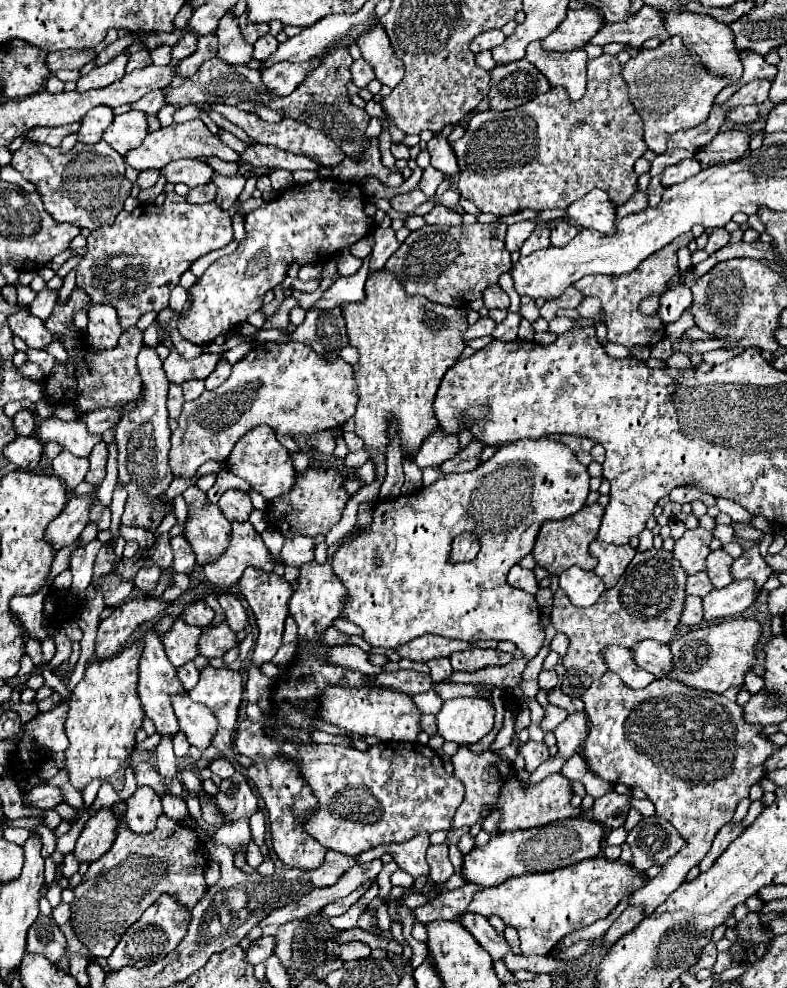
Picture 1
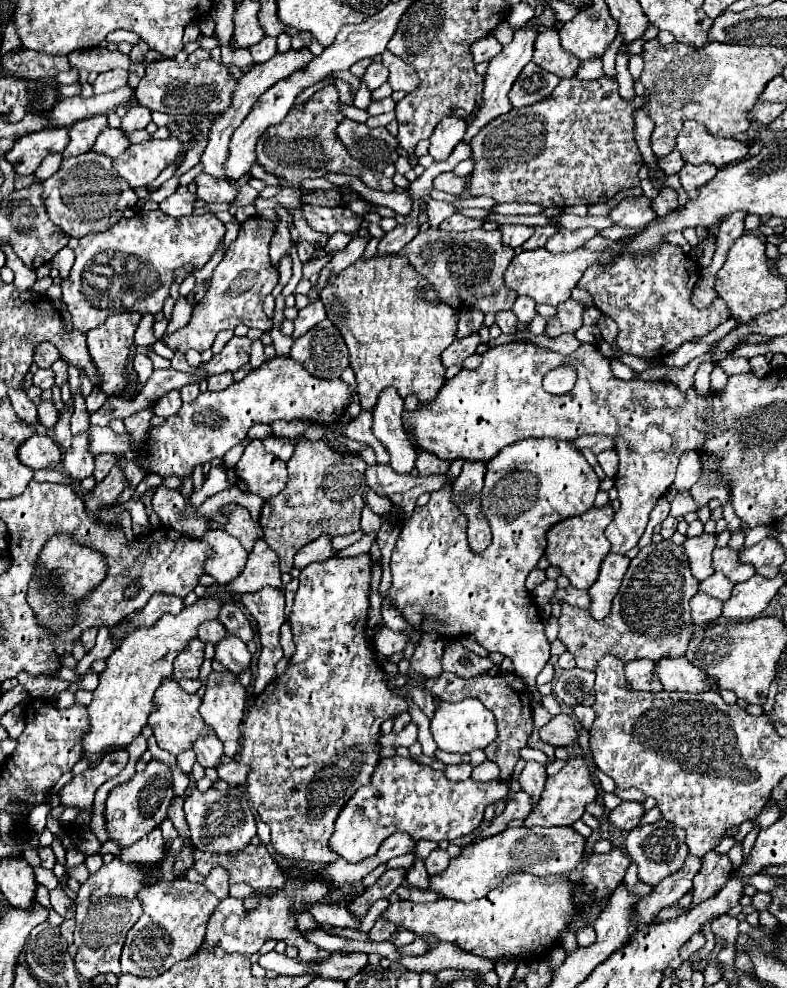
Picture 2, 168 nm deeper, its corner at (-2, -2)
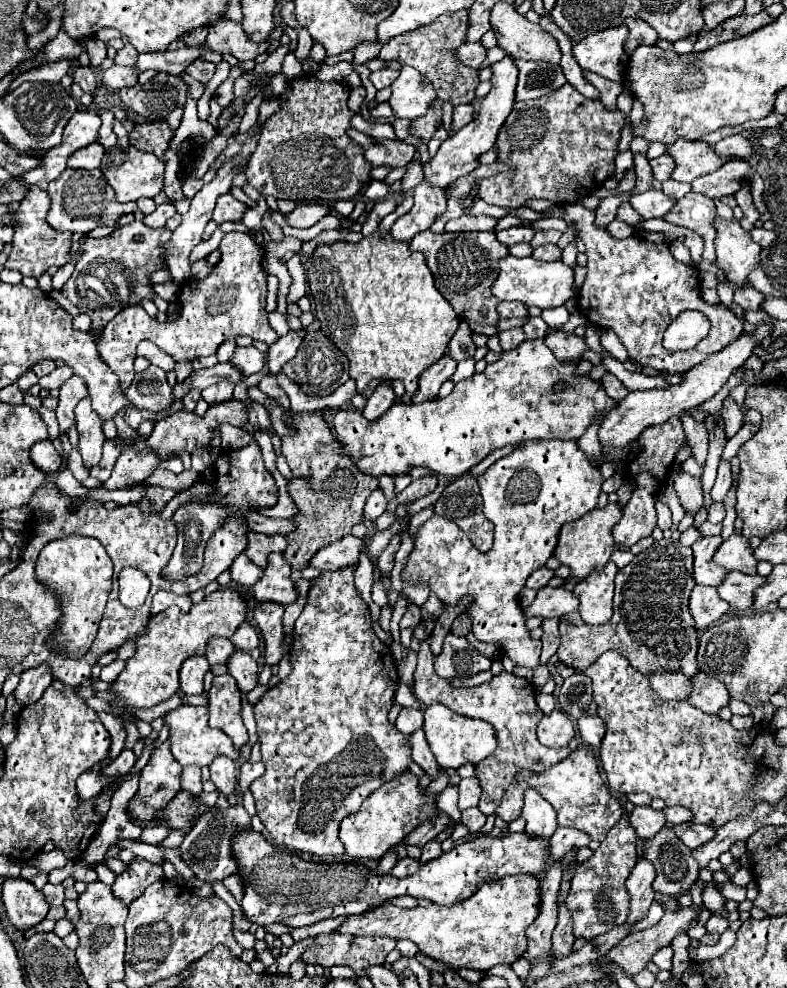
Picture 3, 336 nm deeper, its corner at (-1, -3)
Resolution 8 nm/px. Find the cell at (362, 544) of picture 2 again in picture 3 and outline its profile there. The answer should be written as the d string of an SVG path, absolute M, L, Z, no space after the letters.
M430 474L430 476L422 476L418 480L412 480L412 484L408 488L404 488L400 494L396 494L388 506L386 506L386 512L394 512L398 506L406 504L406 502L412 502L420 496L426 496L430 492L434 492L438 486L438 474Z

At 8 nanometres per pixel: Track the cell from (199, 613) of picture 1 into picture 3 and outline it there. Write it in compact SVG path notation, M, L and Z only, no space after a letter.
M214 636L208 640L208 646L206 646L206 658L210 664L226 664L226 660L230 658L230 654L234 652L234 646L228 638L220 638L220 636Z

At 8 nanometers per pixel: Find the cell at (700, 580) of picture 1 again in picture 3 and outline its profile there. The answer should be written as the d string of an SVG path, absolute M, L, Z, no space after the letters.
M728 572L716 590L718 590L718 596L722 600L726 600L732 608L746 610L752 606L754 588L758 588L758 584L762 584L762 582L764 582L764 578L758 574L748 576L742 572Z

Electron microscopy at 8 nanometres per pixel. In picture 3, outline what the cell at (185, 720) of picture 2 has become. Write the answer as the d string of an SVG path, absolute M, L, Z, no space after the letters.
M178 706L170 712L166 712L164 716L164 724L170 730L170 752L172 756L182 764L198 764L198 766L208 766L210 760L214 760L214 756L224 754L224 756L232 756L232 760L238 760L240 752L232 746L232 740L222 734L220 730L212 730L208 726L208 708L206 706Z

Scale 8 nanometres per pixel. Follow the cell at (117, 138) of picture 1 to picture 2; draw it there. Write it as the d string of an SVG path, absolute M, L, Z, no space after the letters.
M105 129L105 131L101 131L101 135L97 137L97 141L93 143L91 151L115 159L115 157L119 157L127 147L129 147L129 141L125 139L123 129Z

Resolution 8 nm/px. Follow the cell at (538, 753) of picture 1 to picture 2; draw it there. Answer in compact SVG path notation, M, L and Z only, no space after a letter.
M529 761L519 777L519 785L521 789L531 797L531 807L535 807L535 803L539 801L539 795L543 793L545 787L545 765Z

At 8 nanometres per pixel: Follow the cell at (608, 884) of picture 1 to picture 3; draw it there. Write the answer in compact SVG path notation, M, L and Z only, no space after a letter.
M516 874L516 876L504 876L502 880L494 880L490 884L484 884L470 900L464 900L462 904L454 906L438 906L430 904L428 908L416 906L416 908L398 908L390 902L374 908L370 914L364 916L348 916L348 920L338 928L340 934L352 934L352 936L390 936L394 940L408 938L412 940L422 954L442 960L454 968L472 968L472 970L488 970L496 964L512 964L526 952L526 928L538 918L540 910L540 886L538 878L530 874Z

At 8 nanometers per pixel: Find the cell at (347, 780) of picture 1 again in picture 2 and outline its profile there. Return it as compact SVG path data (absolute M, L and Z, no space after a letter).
M399 755L385 757L375 769L371 785L361 787L347 807L343 807L335 821L335 833L329 841L329 847L343 859L355 863L375 855L381 843L395 831L405 831L417 841L453 841L473 833L483 821L485 807L505 797L507 793L509 785L503 781L477 785L473 779L467 779L455 783L449 781L445 773L433 771L431 767L419 765L411 759Z

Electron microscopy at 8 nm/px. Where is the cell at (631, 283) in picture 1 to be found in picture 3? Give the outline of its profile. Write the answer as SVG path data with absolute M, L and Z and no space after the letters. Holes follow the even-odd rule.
M580 202L566 206L564 220L576 224L578 238L582 238L586 244L588 274L584 286L580 288L580 312L592 324L614 330L614 334L626 346L630 360L638 362L640 366L682 374L694 368L694 364L702 362L706 354L718 352L722 344L728 344L744 330L744 324L728 306L712 306L702 298L698 270L678 262L668 244L654 244L638 236L616 240L604 228L594 226L594 212L586 210ZM684 310L700 310L706 314L710 320L710 332L690 350L666 350L662 346L662 336L668 324Z

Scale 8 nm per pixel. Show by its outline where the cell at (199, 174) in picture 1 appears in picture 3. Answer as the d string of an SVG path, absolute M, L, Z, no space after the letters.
M228 192L228 194L222 194L222 196L218 198L212 220L214 220L216 224L228 222L228 220L242 220L244 212L246 212L246 204L244 204L244 202L238 202L238 200Z

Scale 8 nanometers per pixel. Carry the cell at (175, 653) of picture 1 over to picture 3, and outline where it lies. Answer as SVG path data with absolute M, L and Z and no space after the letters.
M190 656L180 668L180 690L184 694L204 692L204 674L210 670L206 656Z

